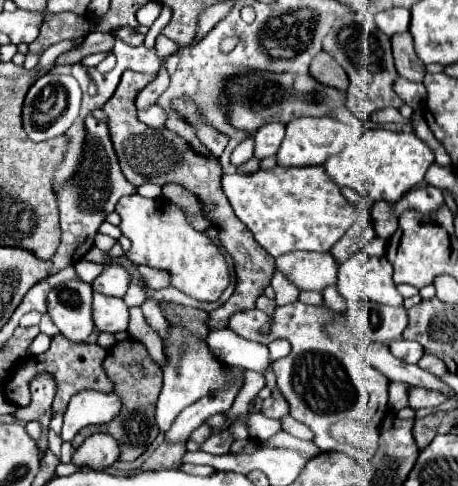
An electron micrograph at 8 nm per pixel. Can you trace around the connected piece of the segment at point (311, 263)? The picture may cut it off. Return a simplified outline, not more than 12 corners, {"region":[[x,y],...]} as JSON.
{"region":[[294,251],[276,259],[298,289],[334,285],[330,251]]}

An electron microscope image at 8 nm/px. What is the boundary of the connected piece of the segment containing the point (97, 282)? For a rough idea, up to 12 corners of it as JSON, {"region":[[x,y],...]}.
{"region":[[110,265],[92,281],[96,293],[124,297],[130,277],[120,265]]}

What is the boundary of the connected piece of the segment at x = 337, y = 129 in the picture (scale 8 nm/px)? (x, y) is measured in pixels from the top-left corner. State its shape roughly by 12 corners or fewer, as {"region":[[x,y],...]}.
{"region":[[332,117],[286,125],[278,165],[322,165],[346,147],[348,125]]}

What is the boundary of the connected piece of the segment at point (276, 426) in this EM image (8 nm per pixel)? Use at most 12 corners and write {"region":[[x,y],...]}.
{"region":[[244,413],[234,421],[248,427],[252,439],[266,441],[280,431],[280,421],[262,413]]}

